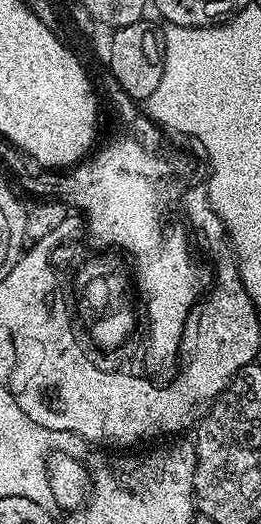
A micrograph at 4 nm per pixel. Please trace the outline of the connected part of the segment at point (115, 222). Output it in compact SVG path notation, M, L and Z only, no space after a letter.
M145 119L141 125L141 140L133 135L123 135L99 151L97 149L91 156L80 160L71 168L62 171L41 171L36 178L23 178L21 185L25 190L39 195L37 197L66 203L72 210L83 209L88 221L85 223L85 231L86 234L88 231L95 246L115 245L127 249L136 261L141 263L141 299L145 309L144 318L151 323L182 323L190 318L202 295L210 290L214 282L214 272L210 266L201 267L195 263L189 253L188 236L186 239L181 230L175 229L172 233L163 234L159 211L159 187L163 178L178 169L179 161L171 154L165 153L160 134L162 132L150 120Z

